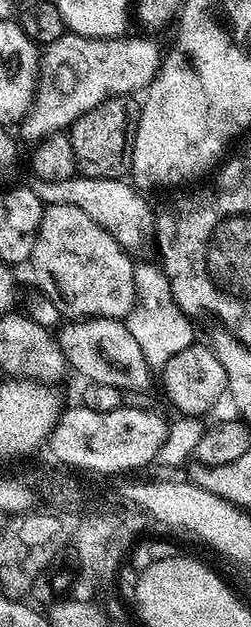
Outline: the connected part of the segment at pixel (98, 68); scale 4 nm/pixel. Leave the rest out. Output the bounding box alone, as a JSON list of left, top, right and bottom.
[17,32,161,144]

